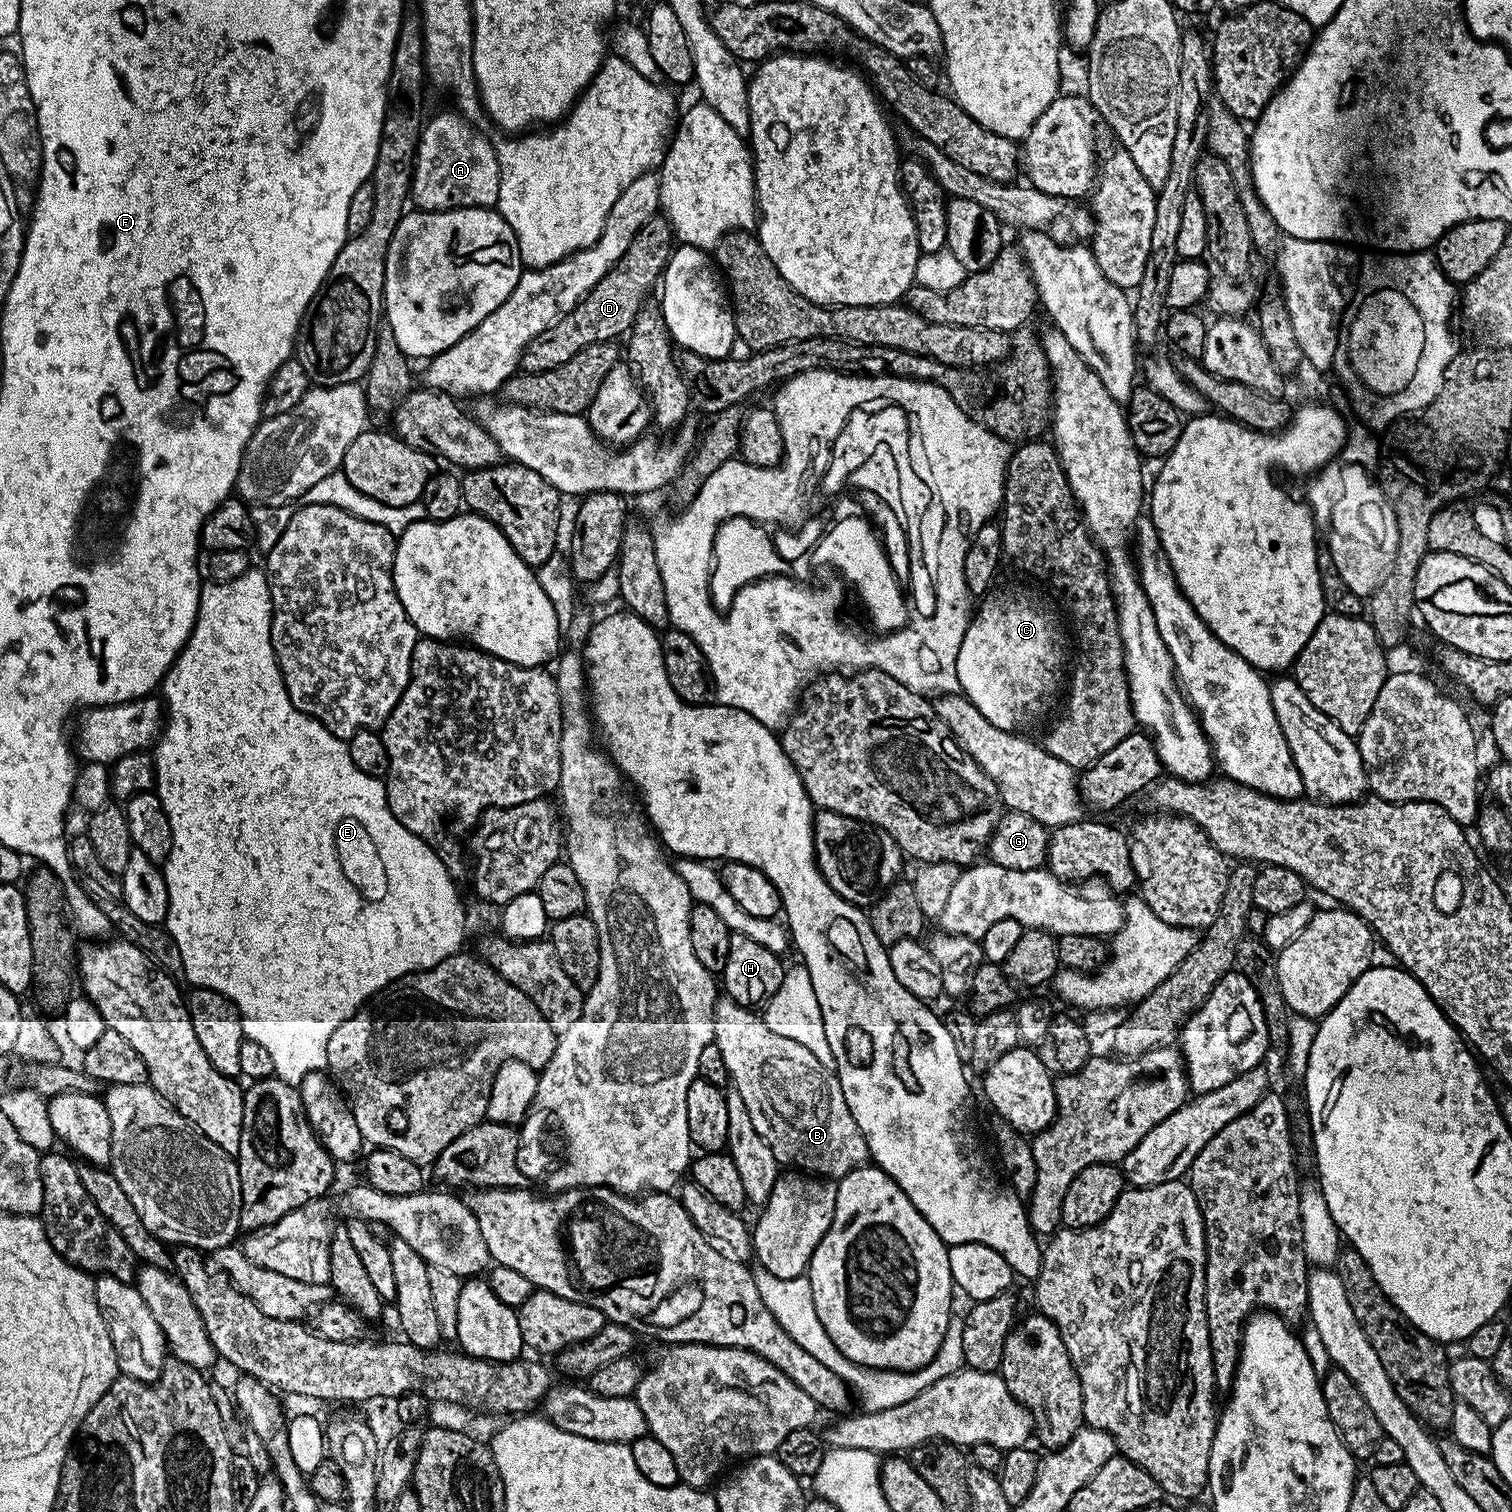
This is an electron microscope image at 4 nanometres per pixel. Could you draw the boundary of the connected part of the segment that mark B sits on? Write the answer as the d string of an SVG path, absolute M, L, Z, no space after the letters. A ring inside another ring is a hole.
M727 998L717 999L716 1002L714 1043L718 1050L722 1050L731 1087L742 1094L742 1102L746 1102L746 1110L750 1110L750 1122L754 1122L754 1130L758 1130L770 1146L777 1164L793 1164L793 1169L820 1178L839 1178L861 1167L869 1159L868 1143L862 1130L858 1130L858 1122L854 1122L854 1114L850 1114L846 1106L835 1071L822 1066L822 1062L818 1062L806 1046L798 1046L798 1042L782 1038L782 1034L774 1034L774 1030L766 1026L763 1015Z

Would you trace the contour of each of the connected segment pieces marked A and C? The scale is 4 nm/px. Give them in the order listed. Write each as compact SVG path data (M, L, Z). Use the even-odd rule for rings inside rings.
M451 111L440 112L433 120L431 117L420 130L410 200L421 212L492 208L498 198L500 167L493 141L475 132L475 127L459 111Z
M1000 588L989 591L987 595L979 601L978 607L975 609L974 615L971 617L971 623L962 638L962 646L957 654L957 676L960 683L960 692L967 696L970 702L974 702L974 706L978 706L978 710L982 714L982 718L986 718L986 722L994 722L994 726L998 726L998 730L1006 730L1007 732L1016 732L1024 730L1024 727L1031 722L1032 716L1036 716L1039 712L1044 712L1048 708L1048 703L1052 700L1052 695L1061 688L1066 680L1066 668L1064 672L1064 632L1066 636L1066 628L1060 625L1058 617L1052 613L1052 608L1040 596L1035 596L1032 592L1027 592L1024 588Z

